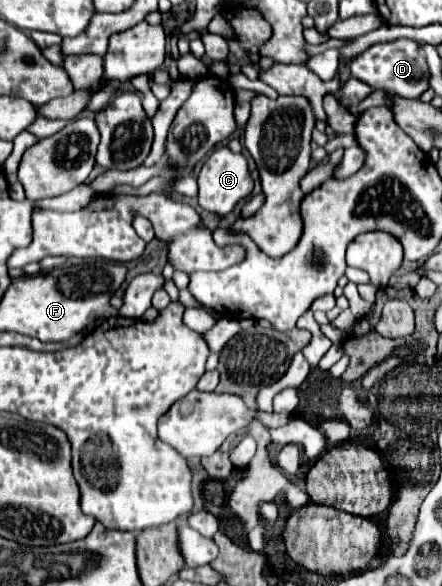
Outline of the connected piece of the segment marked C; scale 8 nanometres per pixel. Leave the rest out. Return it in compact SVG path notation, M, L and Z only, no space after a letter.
M215 147L215 151L209 155L205 165L201 167L197 183L199 183L199 193L197 193L199 205L205 211L211 211L215 215L229 213L241 199L245 199L253 191L247 159L241 153L231 153L229 147Z

